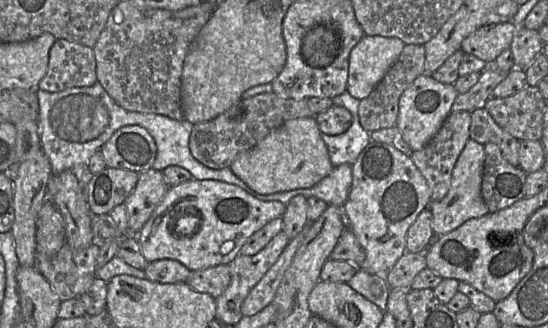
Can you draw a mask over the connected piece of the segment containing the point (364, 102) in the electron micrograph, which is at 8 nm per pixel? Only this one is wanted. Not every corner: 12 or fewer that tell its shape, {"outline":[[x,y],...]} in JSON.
{"outline":[[406,44],[358,117],[367,132],[396,125],[399,99],[425,73],[423,45]]}

